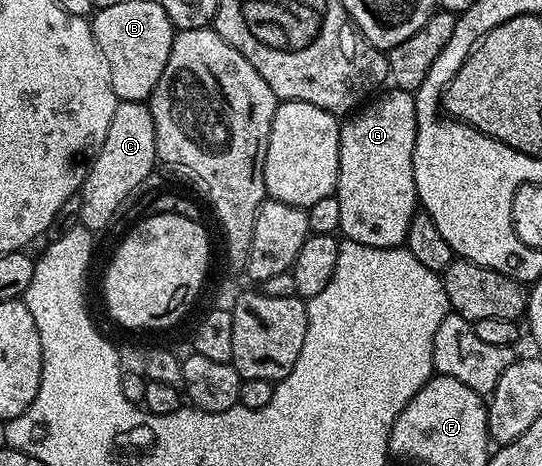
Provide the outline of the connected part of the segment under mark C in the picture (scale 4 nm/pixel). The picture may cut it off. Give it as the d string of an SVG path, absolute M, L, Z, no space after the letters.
M138 100L122 101L117 110L113 110L113 118L109 118L105 142L101 142L78 193L81 198L79 224L90 228L95 234L99 234L102 228L109 227L115 211L150 178L155 164L157 165L155 127L150 107Z

